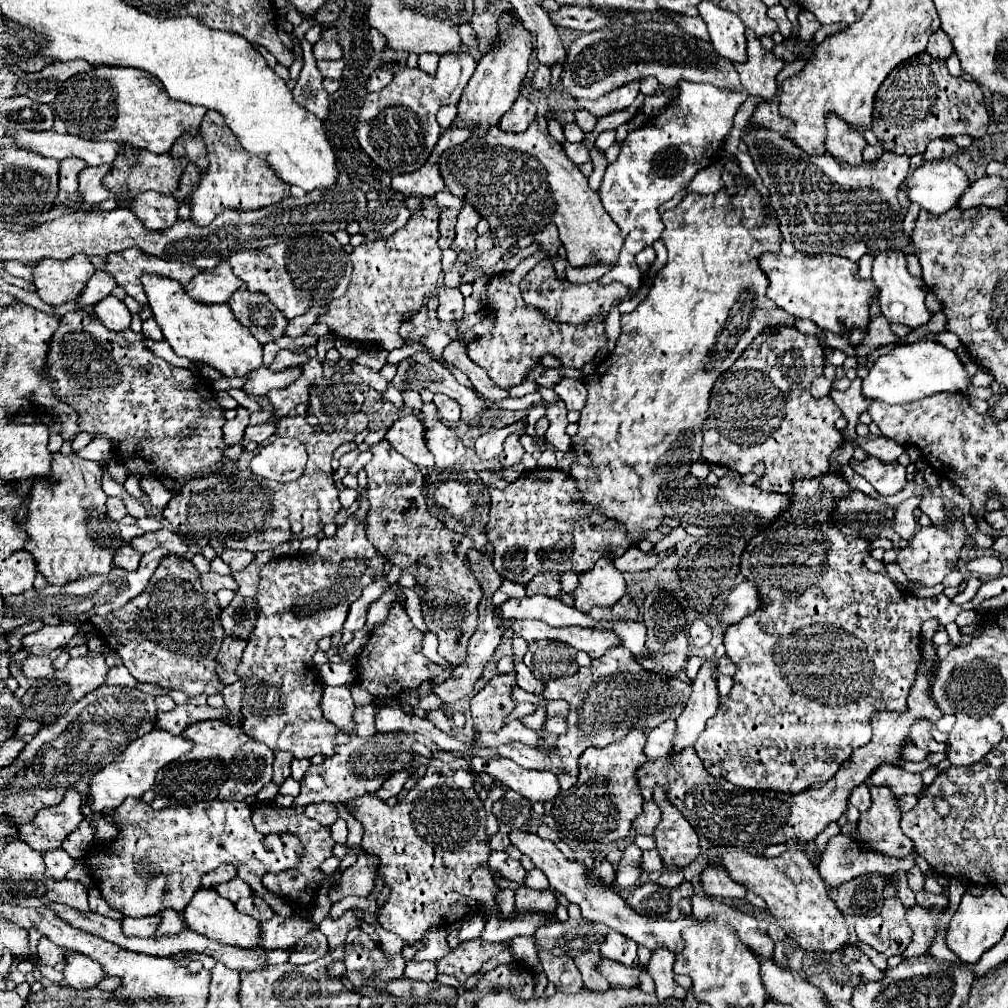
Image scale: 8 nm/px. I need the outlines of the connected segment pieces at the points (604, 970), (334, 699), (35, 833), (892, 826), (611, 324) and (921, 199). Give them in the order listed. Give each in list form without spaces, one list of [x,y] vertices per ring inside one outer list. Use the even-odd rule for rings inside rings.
[[[603,957],[599,963],[599,971],[601,975],[607,977],[607,981],[613,987],[633,989],[633,987],[639,987],[639,973],[643,971],[643,967],[625,967],[621,963],[613,963],[611,959]]]
[[[323,687],[321,695],[321,709],[327,721],[331,721],[339,731],[347,735],[355,735],[355,721],[353,721],[353,711],[355,703],[351,697],[351,691],[343,687]]]
[[[67,791],[59,805],[41,811],[41,815],[37,815],[31,823],[21,825],[19,837],[39,853],[51,851],[61,847],[63,839],[75,831],[81,821],[81,795],[77,791]]]
[[[869,783],[871,809],[861,813],[857,823],[857,837],[861,849],[877,851],[885,855],[911,855],[913,841],[901,831],[901,811],[897,807],[897,797],[889,787],[877,787]]]
[[[613,305],[611,311],[609,311],[609,315],[607,315],[607,335],[609,335],[609,339],[617,339],[619,333],[621,333],[619,317],[621,317],[621,313],[619,313],[617,305]]]
[[[925,161],[911,171],[907,195],[911,203],[921,205],[921,209],[941,215],[957,207],[957,201],[967,187],[971,187],[967,173],[953,161]]]

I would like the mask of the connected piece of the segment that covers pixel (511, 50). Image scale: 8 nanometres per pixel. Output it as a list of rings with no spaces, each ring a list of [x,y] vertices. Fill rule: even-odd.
[[[505,15],[501,19],[501,31],[499,37],[503,39],[501,45],[493,47],[479,63],[469,79],[457,107],[459,113],[453,121],[453,127],[467,127],[471,129],[471,137],[479,139],[485,137],[487,131],[499,123],[499,119],[513,107],[515,99],[519,97],[519,87],[527,75],[527,63],[533,53],[531,49],[531,33],[525,31],[525,27],[517,21],[515,15]]]

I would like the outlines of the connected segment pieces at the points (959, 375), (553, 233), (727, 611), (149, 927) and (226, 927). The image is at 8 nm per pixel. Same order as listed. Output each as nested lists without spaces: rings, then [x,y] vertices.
[[[919,339],[915,343],[901,343],[891,353],[879,357],[863,379],[861,391],[867,399],[881,399],[885,403],[909,403],[923,399],[941,391],[965,393],[969,379],[963,363],[957,359],[955,351],[949,351],[941,343]]]
[[[549,223],[547,227],[543,227],[543,231],[539,231],[539,243],[541,243],[541,249],[545,249],[551,257],[557,255],[557,249],[559,249],[561,241],[559,241],[557,227],[553,223]]]
[[[743,581],[729,593],[727,607],[719,613],[719,621],[737,623],[743,617],[755,613],[759,607],[761,607],[761,595],[757,587],[751,581]]]
[[[149,915],[149,917],[139,917],[139,919],[123,919],[123,931],[125,935],[135,935],[135,937],[151,937],[157,931],[157,925],[161,923],[161,915]]]
[[[199,889],[197,895],[193,895],[191,903],[185,907],[183,917],[185,917],[185,923],[189,929],[193,929],[193,931],[197,931],[209,939],[215,939],[219,943],[241,947],[241,949],[259,949],[261,947],[259,921],[249,917],[249,915],[239,913],[229,899],[221,897],[213,889]]]

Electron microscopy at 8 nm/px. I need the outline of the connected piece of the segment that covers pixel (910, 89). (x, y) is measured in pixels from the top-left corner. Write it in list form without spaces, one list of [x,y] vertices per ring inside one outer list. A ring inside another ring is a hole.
[[[929,53],[915,55],[913,59],[907,59],[901,63],[901,67],[895,67],[885,83],[879,87],[875,97],[875,109],[873,109],[873,133],[883,143],[883,147],[895,155],[917,155],[923,153],[927,143],[937,137],[957,137],[957,135],[969,135],[973,139],[983,137],[989,125],[989,113],[983,105],[983,93],[977,83],[957,79],[949,75],[945,61],[933,59]]]

